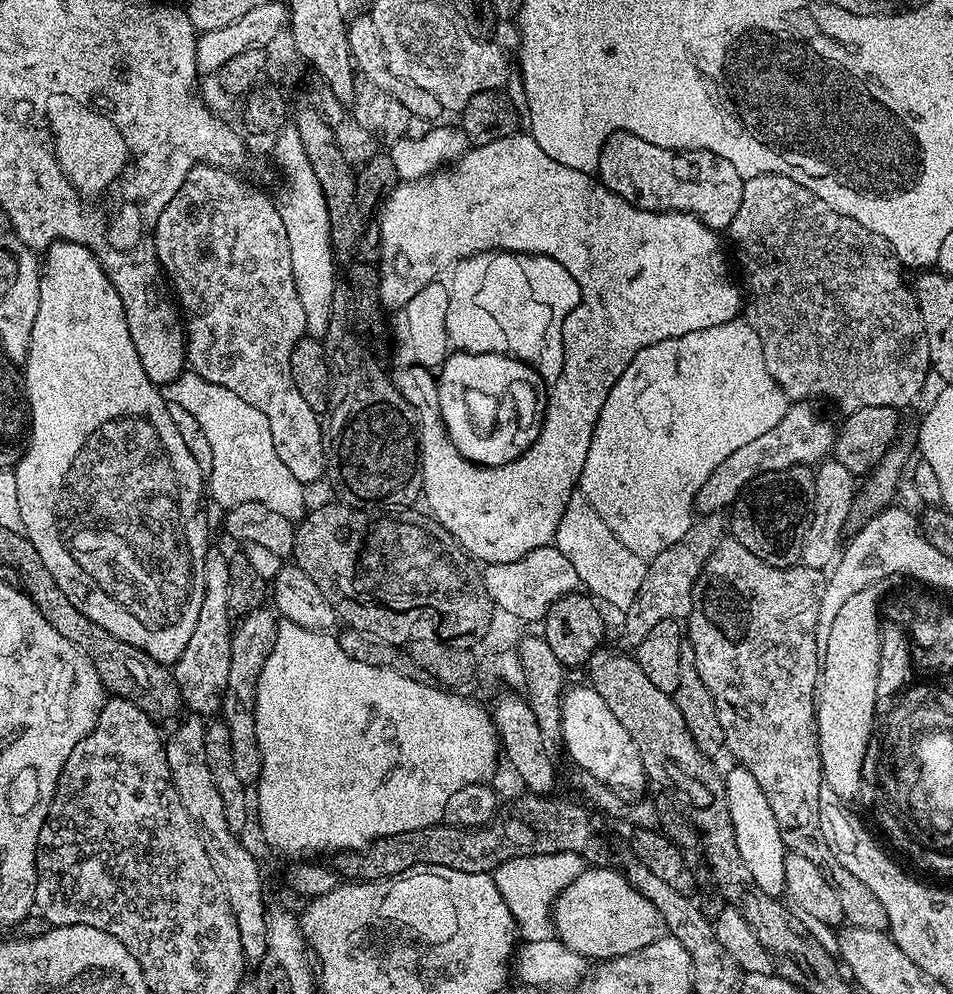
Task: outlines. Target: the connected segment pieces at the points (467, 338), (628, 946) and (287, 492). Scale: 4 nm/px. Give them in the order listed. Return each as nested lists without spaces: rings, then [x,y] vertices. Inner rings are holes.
[[[479,252],[476,256],[467,256],[459,264],[455,265],[454,273],[456,277],[450,281],[449,305],[446,311],[446,330],[448,331],[448,342],[453,349],[461,352],[503,352],[509,356],[516,357],[524,363],[536,370],[536,373],[544,379],[545,385],[551,386],[558,382],[558,378],[562,374],[562,366],[564,365],[564,339],[562,338],[562,326],[566,322],[566,318],[570,314],[570,310],[574,310],[580,302],[580,287],[578,282],[574,282],[574,278],[570,274],[570,270],[566,270],[566,266],[562,266],[562,262],[558,262],[549,256],[534,256],[527,252]]]
[[[585,867],[584,872],[560,892],[552,906],[555,935],[567,948],[592,962],[634,954],[662,935],[659,910],[628,881],[627,876],[608,867]]]
[[[203,382],[202,390],[204,390],[202,423],[206,442],[210,442],[210,454],[212,455],[212,471],[206,476],[206,488],[211,499],[213,496],[224,510],[236,507],[240,503],[260,502],[262,506],[284,515],[288,520],[299,521],[306,512],[306,507],[304,508],[306,488],[298,482],[298,478],[294,478],[294,474],[290,474],[290,470],[286,470],[282,458],[278,458],[278,450],[274,450],[274,438],[270,434],[270,422],[266,422],[266,414],[250,406],[250,402],[238,398],[234,390],[226,390],[226,386],[218,386],[214,382]]]

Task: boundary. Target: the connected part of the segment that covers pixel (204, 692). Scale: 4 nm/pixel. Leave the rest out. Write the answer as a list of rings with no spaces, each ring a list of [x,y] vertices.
[[[216,546],[209,547],[204,559],[204,597],[202,610],[198,610],[198,626],[194,626],[194,634],[190,634],[190,642],[186,642],[186,650],[177,658],[174,665],[176,685],[180,691],[181,701],[188,704],[193,713],[208,718],[208,715],[219,713],[220,703],[226,690],[226,678],[230,678],[230,646],[232,645],[232,630],[234,627],[233,613],[228,611],[230,602],[230,572],[228,556],[220,553]]]

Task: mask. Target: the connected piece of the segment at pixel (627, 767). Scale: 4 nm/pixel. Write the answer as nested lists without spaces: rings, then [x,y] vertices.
[[[591,686],[584,688],[569,687],[560,702],[562,710],[562,734],[560,740],[568,751],[575,767],[588,772],[598,782],[628,798],[640,798],[645,795],[644,787],[649,787],[648,775],[644,773],[642,758],[638,754],[638,746],[626,734],[626,726],[614,718],[614,713],[602,702],[602,698]]]

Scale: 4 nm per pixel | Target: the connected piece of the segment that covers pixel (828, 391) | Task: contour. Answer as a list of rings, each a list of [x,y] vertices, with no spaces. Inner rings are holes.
[[[767,172],[761,176],[755,176],[744,181],[744,189],[742,190],[742,206],[738,206],[738,214],[734,214],[734,222],[726,230],[727,235],[732,235],[732,240],[736,243],[736,248],[740,251],[740,268],[744,271],[744,284],[742,283],[743,291],[746,293],[746,319],[752,328],[758,334],[758,338],[762,342],[762,358],[766,358],[766,370],[770,370],[770,374],[774,378],[776,385],[784,391],[785,396],[792,402],[820,402],[816,400],[833,400],[838,407],[841,408],[841,413],[857,412],[859,408],[866,406],[890,406],[897,410],[904,410],[907,404],[912,404],[920,396],[920,391],[924,388],[924,383],[930,377],[930,346],[926,342],[926,334],[924,333],[924,323],[922,322],[922,314],[916,305],[916,293],[904,281],[905,269],[902,267],[900,259],[896,257],[892,247],[886,242],[886,238],[882,238],[878,234],[874,234],[874,230],[866,230],[866,226],[858,226],[858,222],[854,222],[854,218],[846,218],[842,214],[838,214],[834,210],[830,210],[830,206],[826,206],[826,202],[822,202],[822,198],[818,198],[810,190],[806,190],[806,186],[798,186],[798,182],[794,182],[785,176],[779,176],[773,172]]]

